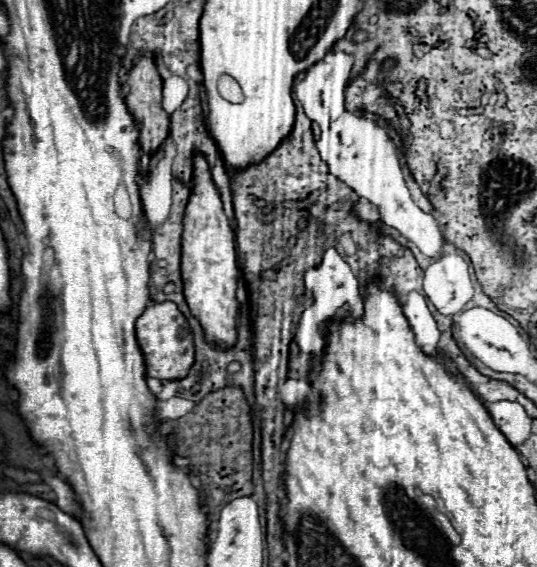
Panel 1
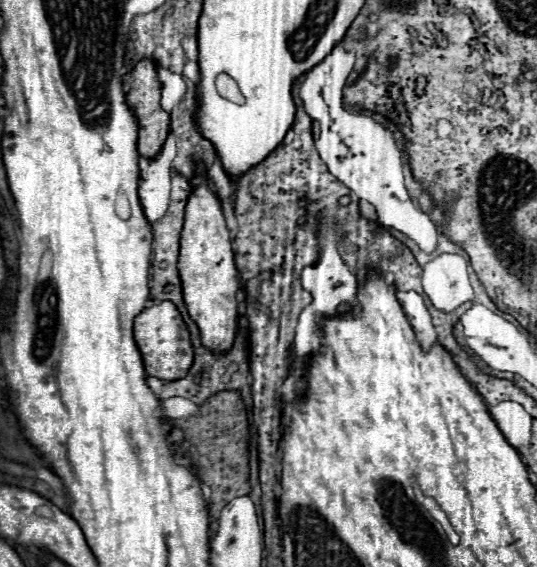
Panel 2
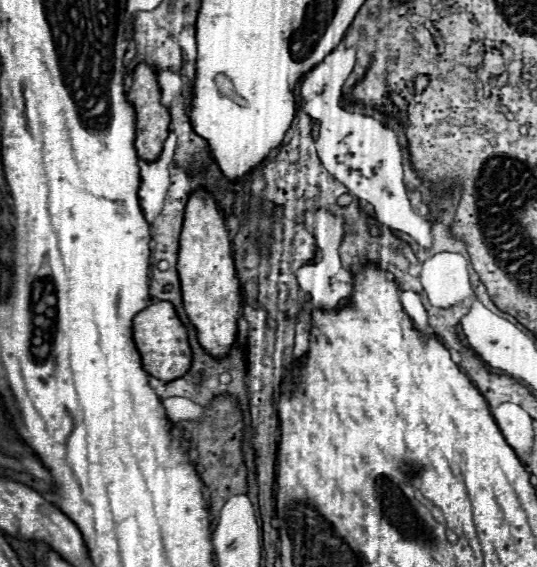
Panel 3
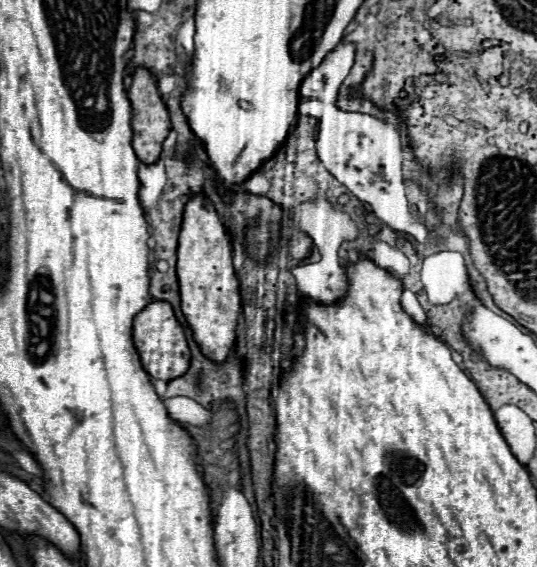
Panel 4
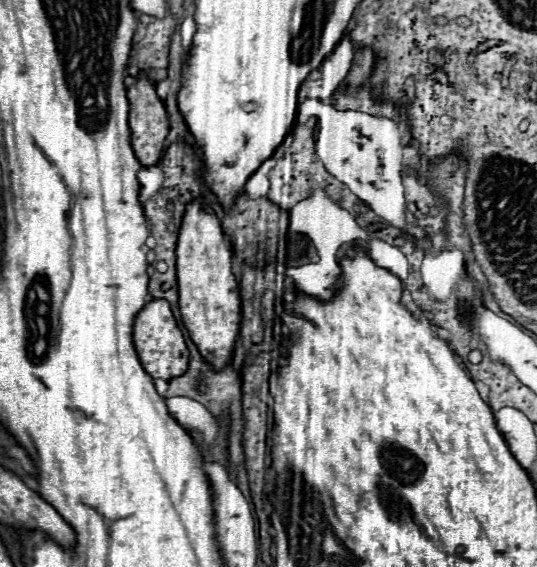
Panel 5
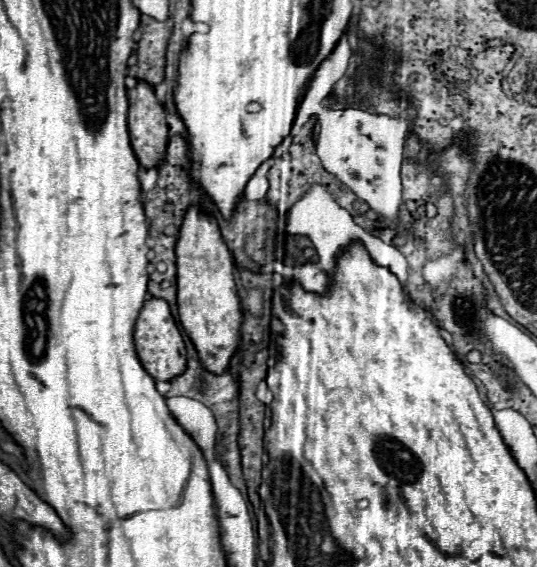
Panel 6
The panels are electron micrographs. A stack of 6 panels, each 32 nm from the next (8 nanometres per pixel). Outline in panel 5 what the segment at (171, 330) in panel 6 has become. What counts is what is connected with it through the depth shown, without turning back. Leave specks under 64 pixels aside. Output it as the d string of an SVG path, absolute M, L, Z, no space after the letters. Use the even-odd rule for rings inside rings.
M152 300L140 310L140 314L134 320L134 346L144 370L152 378L172 380L174 376L182 376L182 372L186 372L188 368L186 340L166 300Z

